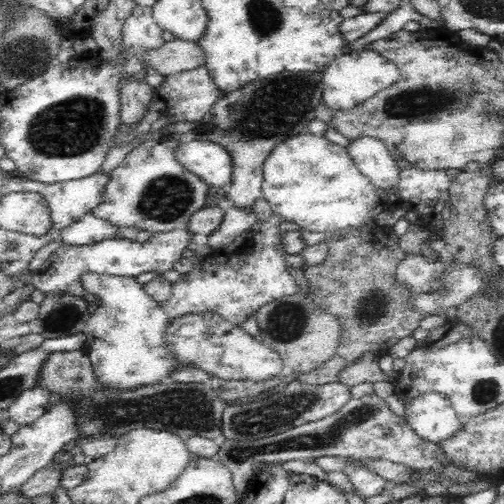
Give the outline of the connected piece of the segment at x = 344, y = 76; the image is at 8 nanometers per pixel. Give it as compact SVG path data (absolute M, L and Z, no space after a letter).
M354 50L336 58L323 72L322 100L324 106L334 113L350 112L368 98L372 98L380 89L390 86L400 78L400 71L396 65L388 62L383 56L372 50Z

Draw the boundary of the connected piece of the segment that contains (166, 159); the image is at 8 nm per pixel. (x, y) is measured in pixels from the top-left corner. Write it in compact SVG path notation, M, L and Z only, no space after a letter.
M164 136L158 142L145 140L136 148L133 148L120 162L120 166L108 176L109 179L105 186L102 203L93 208L91 212L114 223L116 228L138 227L150 234L186 229L192 214L206 206L206 194L208 194L210 185L180 163L178 157L176 157L176 148L180 144L180 140L172 140Z

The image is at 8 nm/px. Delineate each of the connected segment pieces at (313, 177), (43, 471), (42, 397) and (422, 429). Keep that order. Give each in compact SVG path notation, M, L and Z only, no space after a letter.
M307 131L277 144L263 165L262 198L269 202L272 212L284 217L288 225L298 226L302 231L328 235L340 229L350 230L372 223L378 211L386 207L381 191L358 169L346 146Z
M70 457L67 461L56 462L43 466L34 473L20 488L20 494L25 498L38 497L46 493L55 493L60 488L62 482L62 474L68 468L78 466L76 459Z
M44 385L26 388L16 401L8 406L8 418L18 424L18 427L34 424L38 418L48 412L51 394L53 393Z
M429 393L404 407L404 420L425 440L442 443L454 439L465 430L467 420L454 411L446 396Z

